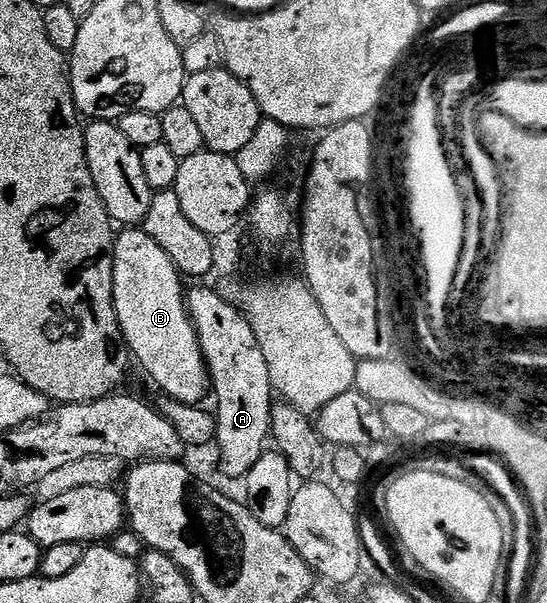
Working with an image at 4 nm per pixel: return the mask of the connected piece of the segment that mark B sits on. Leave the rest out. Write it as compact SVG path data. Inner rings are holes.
M125 229L116 236L113 245L113 304L117 320L121 326L121 337L124 346L134 360L141 362L141 367L153 378L153 383L165 394L165 397L180 403L202 402L201 398L211 391L209 368L197 340L197 331L193 328L193 318L187 306L187 287L184 287L183 276L177 266L149 239L143 229Z

